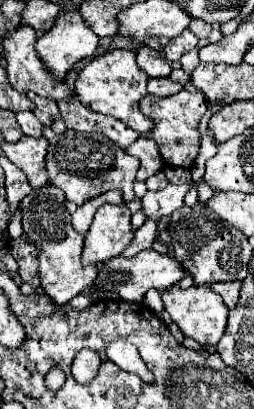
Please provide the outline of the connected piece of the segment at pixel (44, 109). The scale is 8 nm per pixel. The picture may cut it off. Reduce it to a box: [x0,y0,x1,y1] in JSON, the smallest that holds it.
[27,94,59,126]

